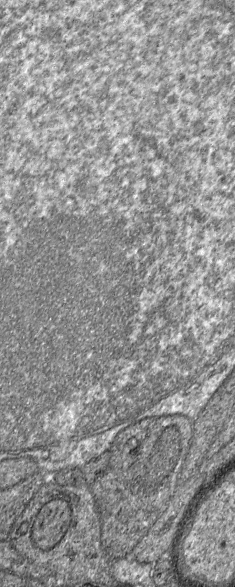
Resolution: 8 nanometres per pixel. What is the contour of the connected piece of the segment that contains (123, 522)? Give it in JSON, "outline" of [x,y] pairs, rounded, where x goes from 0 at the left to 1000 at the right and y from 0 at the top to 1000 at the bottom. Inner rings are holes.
{"outline":[[[774,707],[626,712],[545,727],[498,741],[468,765],[472,779],[460,797],[430,813],[421,813],[391,826],[383,826],[430,877],[434,928],[468,954],[553,949],[570,932],[689,876],[762,825],[762,811],[774,802],[779,789],[809,765],[817,744],[821,719],[804,712]]]}

